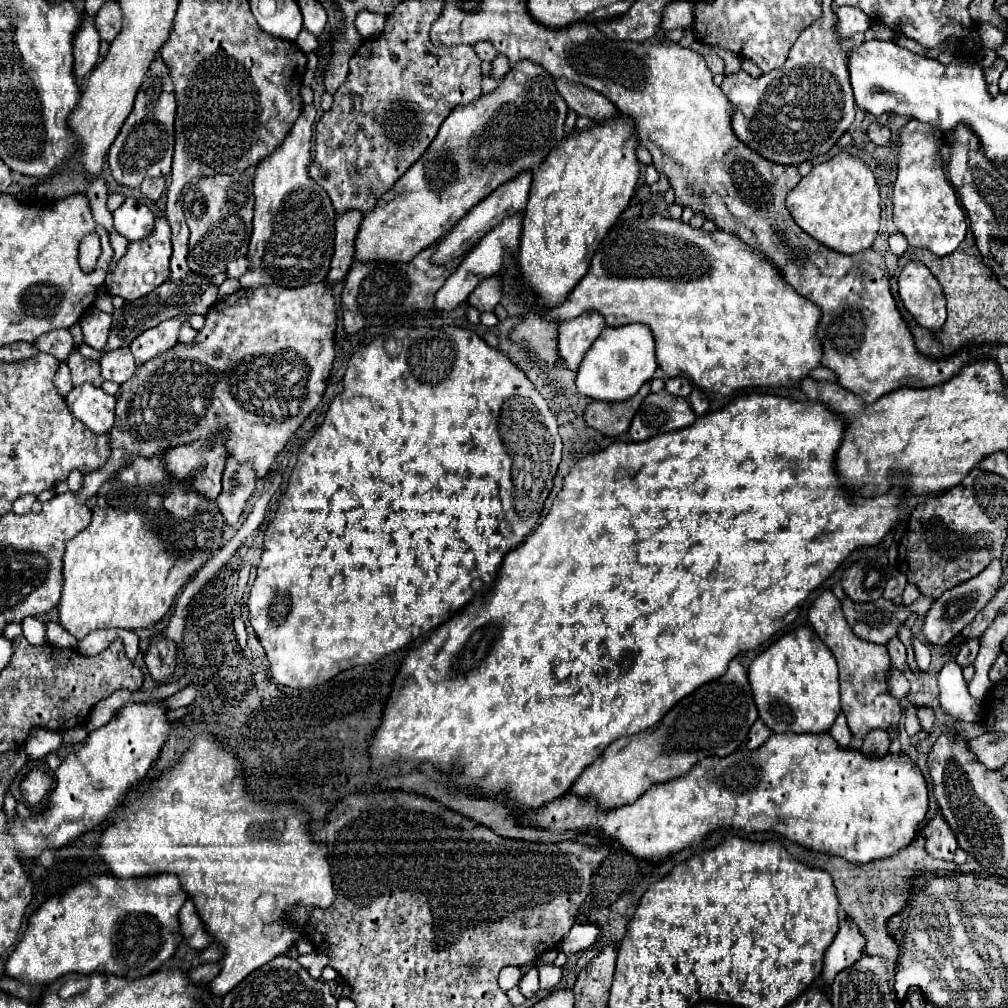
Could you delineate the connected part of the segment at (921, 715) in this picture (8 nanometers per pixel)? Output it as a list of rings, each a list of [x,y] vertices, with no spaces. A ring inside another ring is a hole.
[[[918,708],[918,720],[922,724],[922,728],[932,734],[932,728],[934,728],[934,712],[930,708]]]

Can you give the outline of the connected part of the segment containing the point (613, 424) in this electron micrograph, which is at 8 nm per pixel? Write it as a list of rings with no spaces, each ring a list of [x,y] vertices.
[[[646,382],[636,396],[632,396],[630,400],[624,402],[598,402],[592,400],[588,404],[588,408],[584,410],[584,420],[590,428],[606,434],[606,436],[620,436],[628,430],[636,410],[640,408],[642,400],[650,394],[650,382]]]

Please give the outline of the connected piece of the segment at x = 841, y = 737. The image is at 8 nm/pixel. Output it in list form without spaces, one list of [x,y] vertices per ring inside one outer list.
[[[840,712],[838,718],[834,720],[834,724],[832,724],[832,728],[830,728],[830,734],[832,734],[832,738],[834,738],[842,748],[846,748],[846,746],[850,744],[852,732],[850,732],[848,722],[846,722],[846,716],[844,716],[842,712]]]

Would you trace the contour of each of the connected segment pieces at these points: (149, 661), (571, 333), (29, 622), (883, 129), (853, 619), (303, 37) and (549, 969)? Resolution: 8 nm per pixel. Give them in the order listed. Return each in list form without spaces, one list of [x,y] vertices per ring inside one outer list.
[[[154,638],[144,662],[148,666],[152,680],[156,680],[156,682],[170,680],[174,674],[174,668],[176,668],[176,644],[172,640]]]
[[[584,312],[572,320],[560,322],[558,350],[570,370],[578,370],[586,350],[592,346],[604,326],[606,322],[600,312]]]
[[[24,618],[22,624],[22,634],[26,636],[26,640],[30,644],[46,644],[46,634],[44,634],[44,622],[36,620],[36,618]]]
[[[872,122],[870,126],[868,126],[868,138],[874,142],[874,144],[878,144],[878,146],[888,146],[890,144],[890,128],[888,126],[882,126],[882,124],[878,124],[878,122]]]
[[[848,596],[842,600],[842,610],[852,632],[874,644],[886,644],[894,638],[900,624],[904,624],[912,612],[912,608],[894,606],[886,598],[878,598],[876,602],[852,602]]]
[[[302,30],[302,32],[298,34],[296,44],[298,44],[306,54],[308,54],[308,52],[318,52],[318,42],[316,42],[316,38],[314,38],[308,30]]]
[[[540,964],[538,970],[540,970],[540,988],[542,990],[550,990],[560,982],[562,970],[556,968],[554,964]]]

